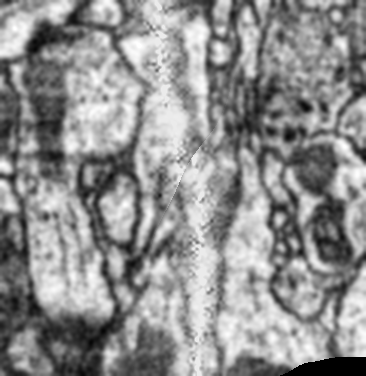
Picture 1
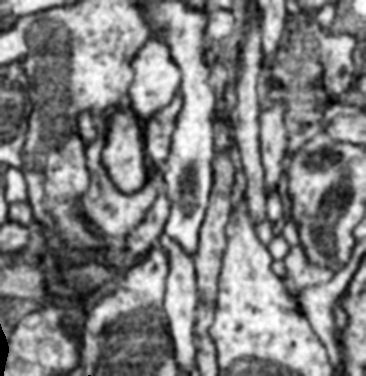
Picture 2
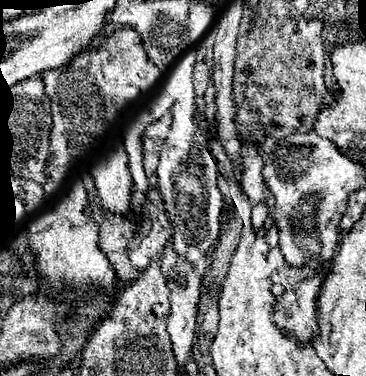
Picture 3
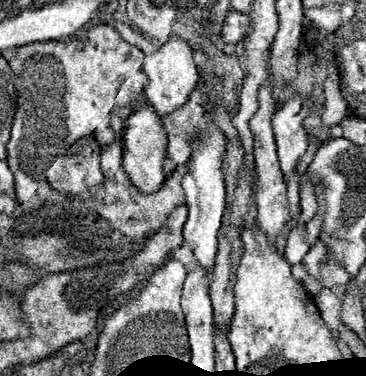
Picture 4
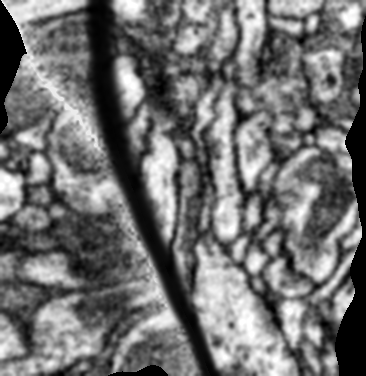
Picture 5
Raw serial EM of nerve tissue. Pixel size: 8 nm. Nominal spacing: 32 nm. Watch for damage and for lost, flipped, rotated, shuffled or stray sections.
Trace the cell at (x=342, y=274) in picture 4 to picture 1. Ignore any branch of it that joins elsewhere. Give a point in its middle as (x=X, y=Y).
(x=300, y=290)

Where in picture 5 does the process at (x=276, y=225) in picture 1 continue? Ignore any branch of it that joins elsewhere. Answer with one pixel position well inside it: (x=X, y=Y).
(x=255, y=200)

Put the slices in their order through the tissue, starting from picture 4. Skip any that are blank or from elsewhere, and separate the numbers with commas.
4, 5, 2, 3, 1

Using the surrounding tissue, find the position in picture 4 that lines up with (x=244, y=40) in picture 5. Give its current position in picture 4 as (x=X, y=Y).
(x=281, y=30)

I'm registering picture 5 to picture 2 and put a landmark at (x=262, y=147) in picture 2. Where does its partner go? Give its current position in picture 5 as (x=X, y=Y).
(x=239, y=163)

